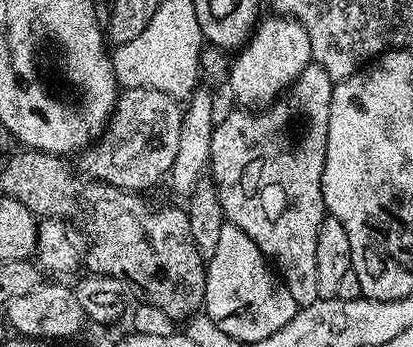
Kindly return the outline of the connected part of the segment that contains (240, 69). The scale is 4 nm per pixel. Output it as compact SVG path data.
M271 16L271 19L260 21L256 25L255 33L247 40L247 45L234 55L229 66L231 74L231 94L238 105L243 108L266 108L276 101L299 78L299 73L312 65L311 49L309 48L309 34L296 18Z

